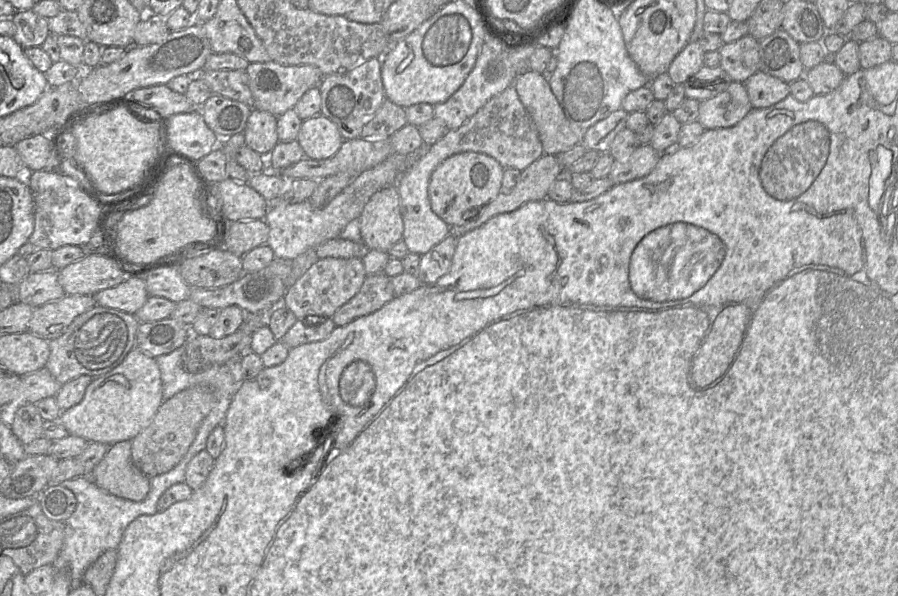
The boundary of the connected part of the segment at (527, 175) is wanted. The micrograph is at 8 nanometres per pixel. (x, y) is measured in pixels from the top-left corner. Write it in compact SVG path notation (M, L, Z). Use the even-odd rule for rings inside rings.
M543 154L521 171L519 181L509 193L500 192L495 199L483 206L478 215L467 224L449 226L448 235L459 238L496 215L512 212L530 201L546 199L551 185L564 173L565 169L555 155Z

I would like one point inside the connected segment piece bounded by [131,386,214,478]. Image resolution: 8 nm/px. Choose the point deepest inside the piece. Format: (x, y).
(158, 448)

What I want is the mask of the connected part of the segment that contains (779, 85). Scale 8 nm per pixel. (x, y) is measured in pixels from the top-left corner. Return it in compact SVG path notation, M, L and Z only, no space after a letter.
M762 71L743 82L752 108L768 108L790 95L789 84Z

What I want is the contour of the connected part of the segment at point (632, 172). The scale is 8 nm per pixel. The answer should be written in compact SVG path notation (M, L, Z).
M649 144L640 145L626 161L615 160L606 178L614 185L642 178L656 167L662 154Z

